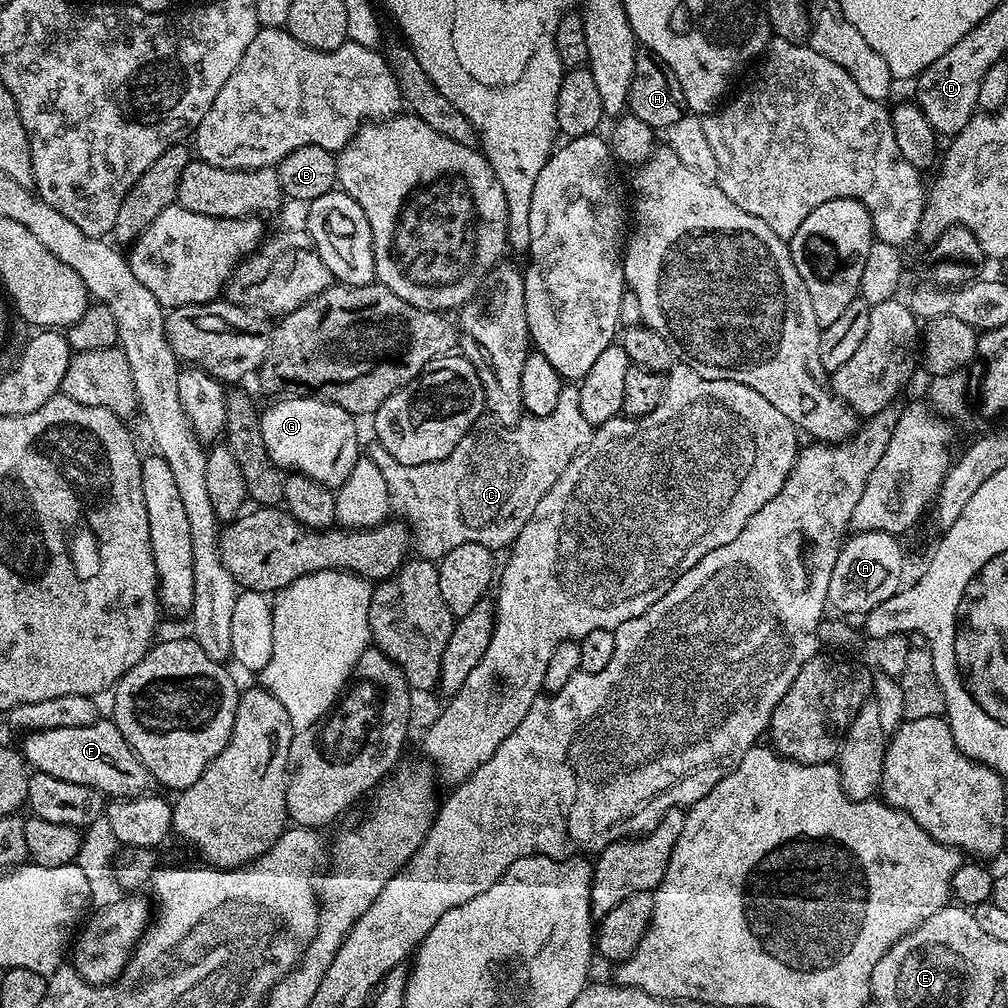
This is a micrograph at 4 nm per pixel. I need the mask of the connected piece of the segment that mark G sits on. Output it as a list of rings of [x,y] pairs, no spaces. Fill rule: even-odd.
[[[289,396],[266,407],[260,414],[262,442],[268,457],[281,470],[291,470],[310,477],[328,489],[335,490],[350,478],[350,470],[362,459],[357,417],[342,406],[320,400],[317,396]]]

